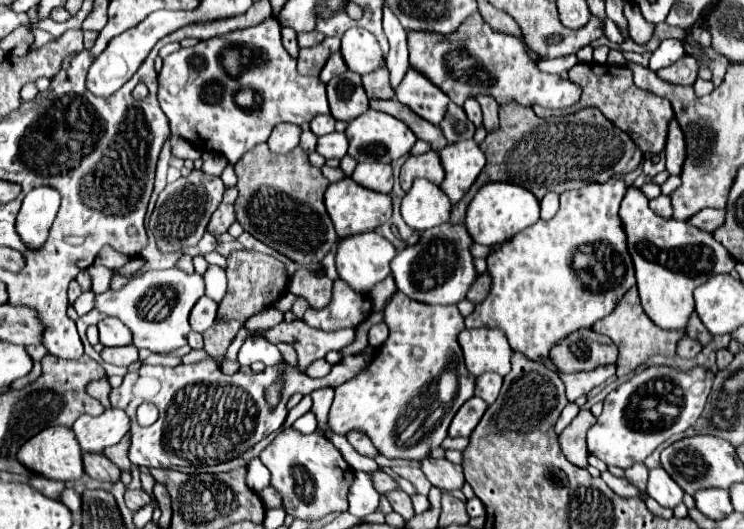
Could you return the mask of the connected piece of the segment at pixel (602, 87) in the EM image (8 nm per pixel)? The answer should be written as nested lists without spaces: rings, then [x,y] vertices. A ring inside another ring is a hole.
[[[578,63],[568,73],[570,79],[582,87],[582,97],[576,105],[564,109],[564,113],[574,113],[584,107],[598,107],[612,123],[616,123],[616,127],[632,135],[642,153],[660,153],[664,149],[668,121],[674,117],[672,105],[664,97],[638,89],[628,67],[618,67],[610,63]]]

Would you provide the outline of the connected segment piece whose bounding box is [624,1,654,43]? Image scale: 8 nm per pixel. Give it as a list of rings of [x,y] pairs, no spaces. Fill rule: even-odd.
[[[626,1],[624,5],[624,15],[628,19],[628,25],[630,25],[630,37],[634,43],[646,43],[650,41],[652,33],[654,33],[654,25],[648,23],[642,15],[640,15],[640,9],[636,7],[636,3],[632,1]]]

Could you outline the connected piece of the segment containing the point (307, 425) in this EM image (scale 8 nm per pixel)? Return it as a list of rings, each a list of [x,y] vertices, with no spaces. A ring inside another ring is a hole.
[[[306,413],[302,415],[296,423],[294,423],[294,429],[308,435],[308,433],[314,433],[316,431],[316,415],[314,413]]]

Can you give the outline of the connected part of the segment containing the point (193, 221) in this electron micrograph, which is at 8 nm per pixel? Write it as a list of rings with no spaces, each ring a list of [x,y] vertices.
[[[192,169],[188,177],[180,177],[174,183],[168,183],[158,197],[156,209],[150,217],[148,229],[156,235],[156,243],[164,253],[184,251],[190,245],[196,245],[204,235],[208,221],[216,207],[222,201],[224,183],[220,177],[206,175],[202,169]]]

